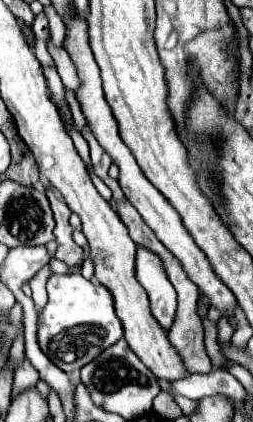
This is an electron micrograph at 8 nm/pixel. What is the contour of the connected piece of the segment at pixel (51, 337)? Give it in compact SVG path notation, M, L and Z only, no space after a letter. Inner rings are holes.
M65 274L51 276L46 290L49 302L39 316L37 340L43 354L63 372L81 370L123 336L121 322L113 310L113 298L101 284L85 280L81 274Z

